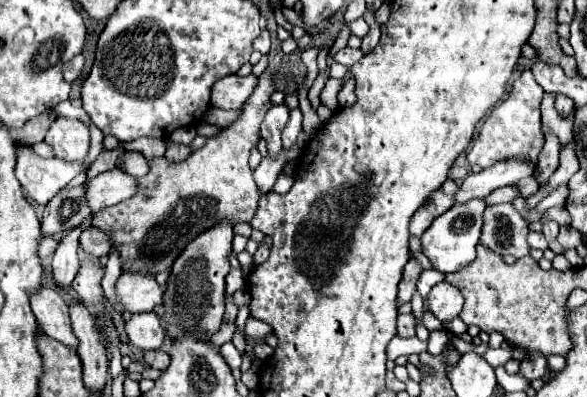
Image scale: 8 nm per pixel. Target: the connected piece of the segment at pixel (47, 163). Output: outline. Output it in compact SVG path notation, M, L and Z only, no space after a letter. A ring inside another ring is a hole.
M86 119L86 123L90 125L90 137L92 137L92 143L90 143L90 155L86 155L84 161L78 161L78 163L70 163L70 161L62 161L62 159L56 159L56 157L40 157L32 151L32 145L18 145L18 163L16 163L16 177L18 181L22 183L22 191L28 199L32 201L38 201L40 205L46 205L62 187L66 187L76 175L80 175L82 171L86 171L98 157L98 153L104 151L104 145L102 145L102 137L104 133L94 125L90 123L90 119Z

